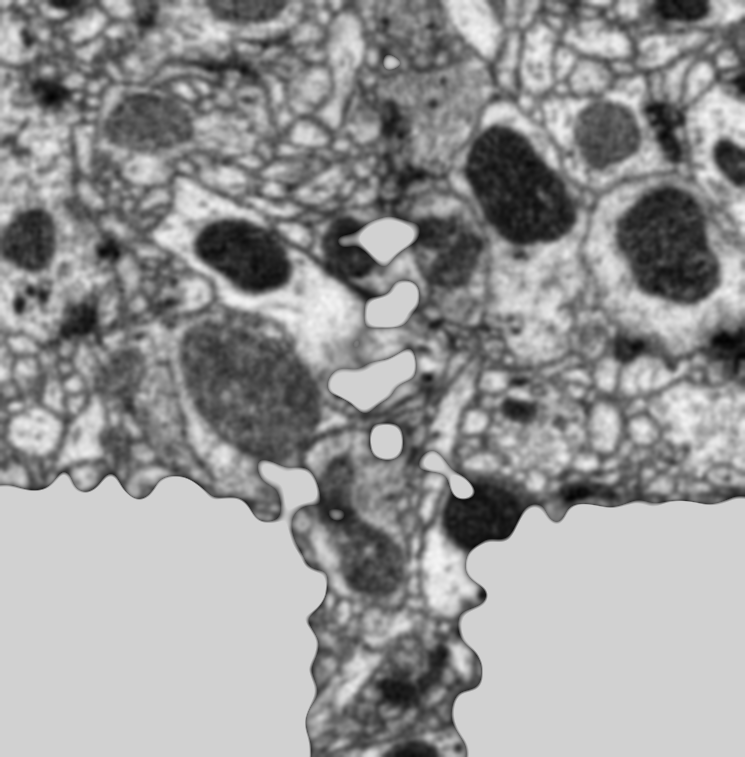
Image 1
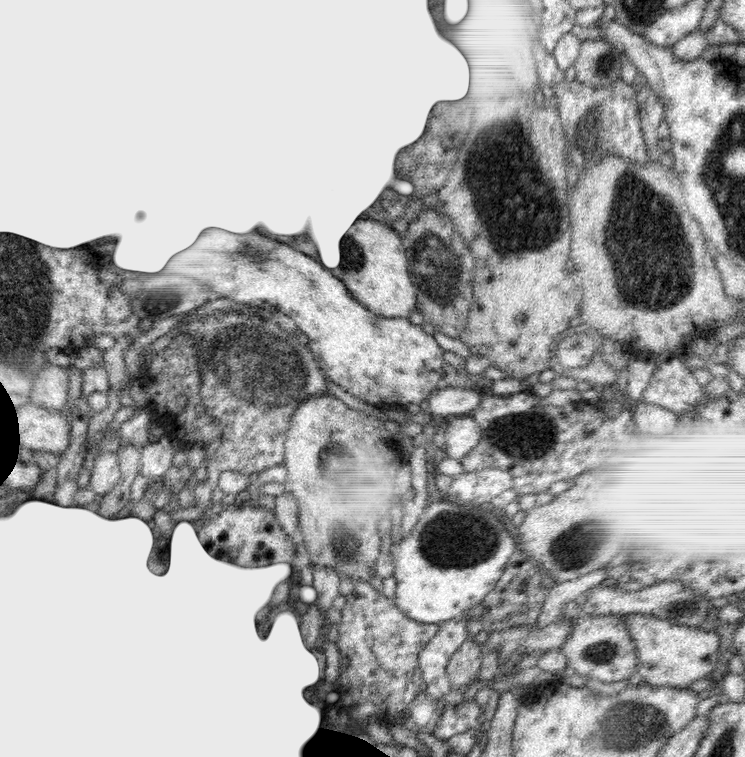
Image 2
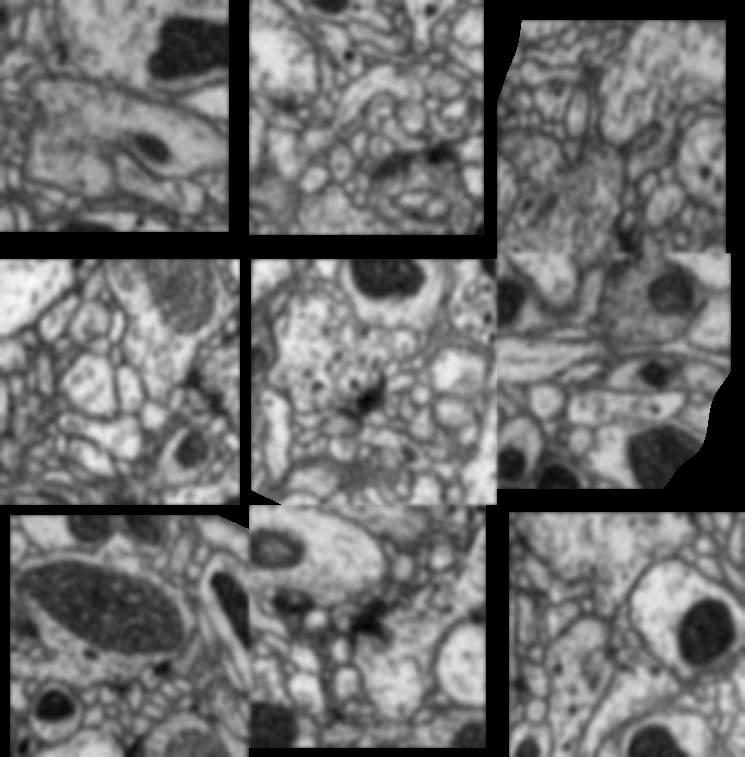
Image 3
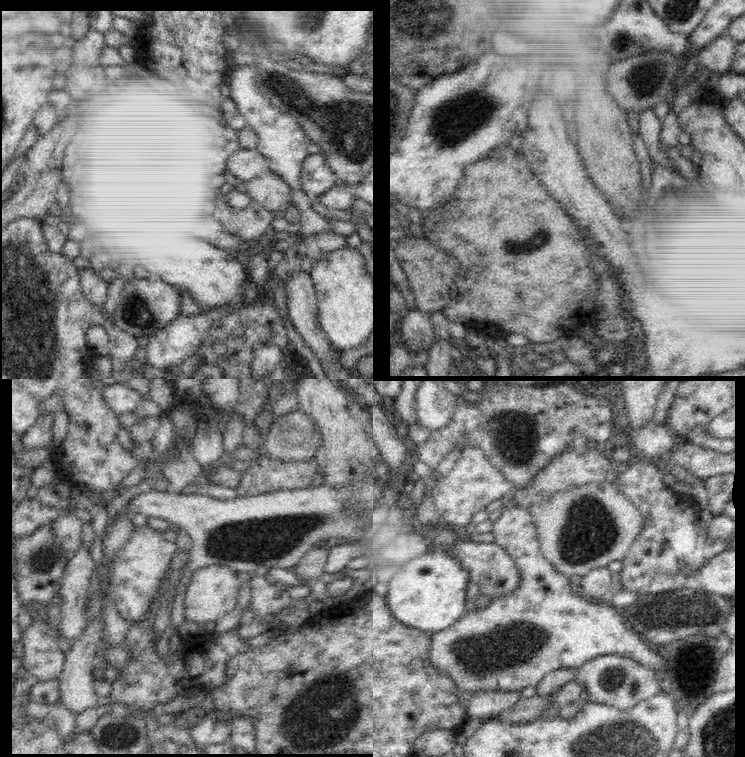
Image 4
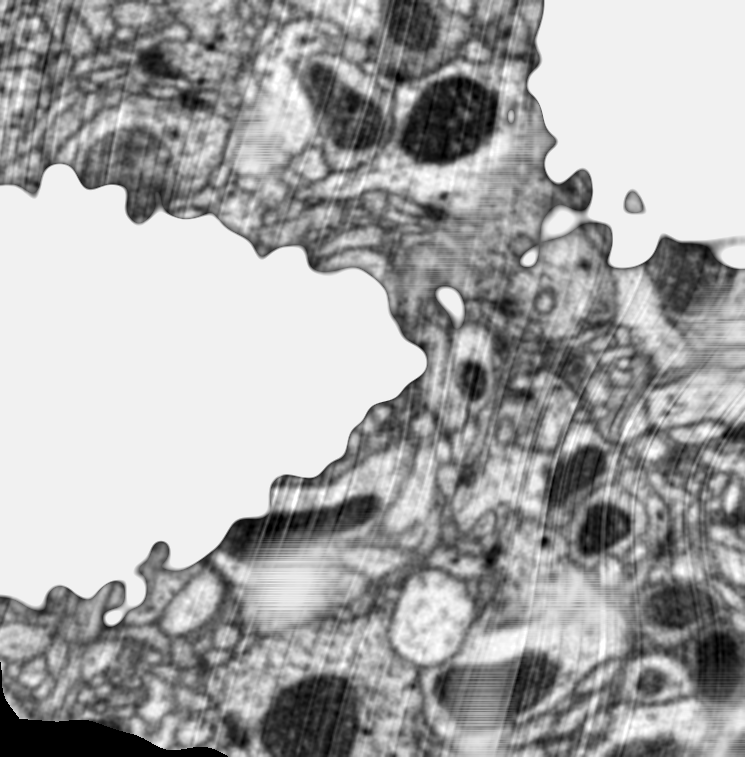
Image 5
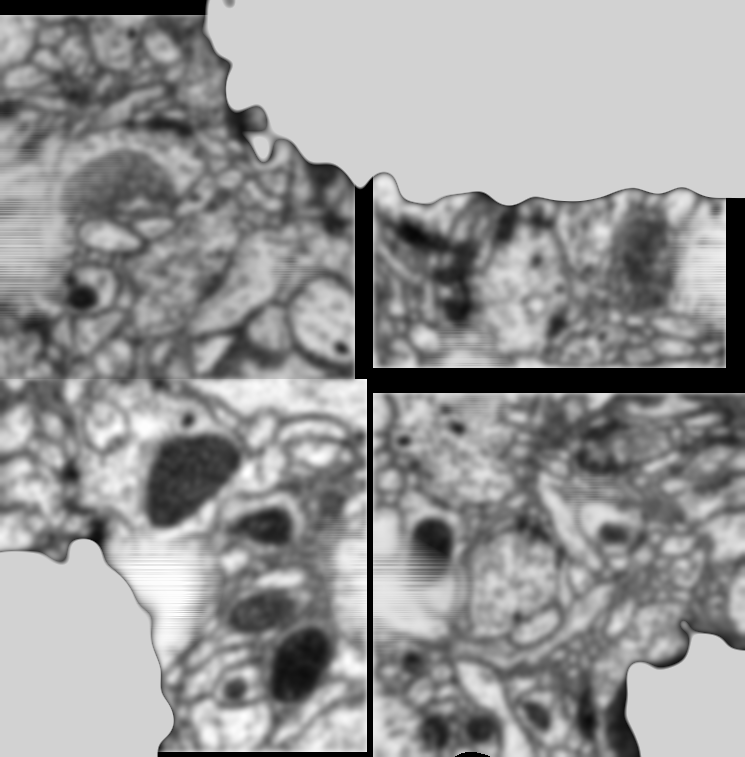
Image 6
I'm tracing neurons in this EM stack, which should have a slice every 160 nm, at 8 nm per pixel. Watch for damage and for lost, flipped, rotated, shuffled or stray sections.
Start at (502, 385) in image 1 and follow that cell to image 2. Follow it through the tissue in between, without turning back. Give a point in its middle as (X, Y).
(455, 401)

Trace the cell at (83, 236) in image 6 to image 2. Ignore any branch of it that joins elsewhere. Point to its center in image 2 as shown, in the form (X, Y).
(375, 360)

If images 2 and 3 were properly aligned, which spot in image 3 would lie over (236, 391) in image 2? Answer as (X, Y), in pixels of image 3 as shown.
(386, 220)

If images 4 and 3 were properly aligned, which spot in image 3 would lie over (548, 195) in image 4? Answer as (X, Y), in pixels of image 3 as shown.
(190, 79)

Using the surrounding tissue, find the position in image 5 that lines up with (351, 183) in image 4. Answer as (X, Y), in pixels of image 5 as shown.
(366, 167)

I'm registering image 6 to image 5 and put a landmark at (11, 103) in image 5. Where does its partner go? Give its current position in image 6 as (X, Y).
(34, 121)

